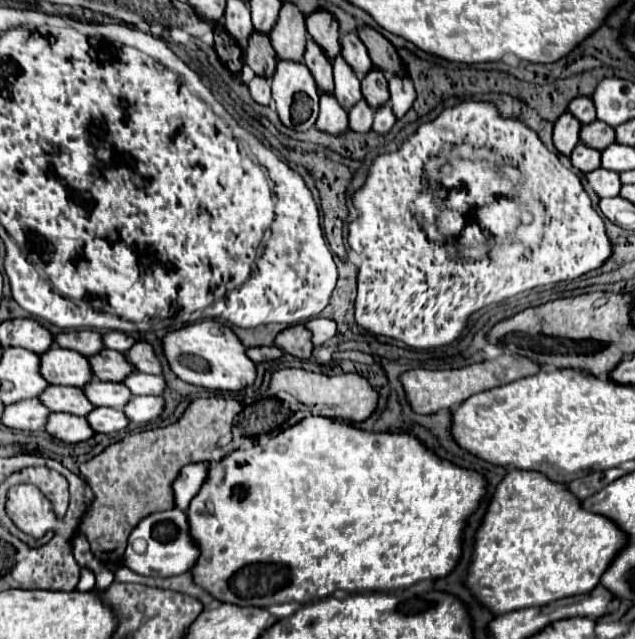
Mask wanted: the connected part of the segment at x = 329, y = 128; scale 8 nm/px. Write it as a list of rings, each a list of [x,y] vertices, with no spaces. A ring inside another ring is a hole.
[[[321,93],[319,97],[319,117],[317,129],[327,133],[343,133],[347,131],[347,111],[335,101],[333,93]]]

